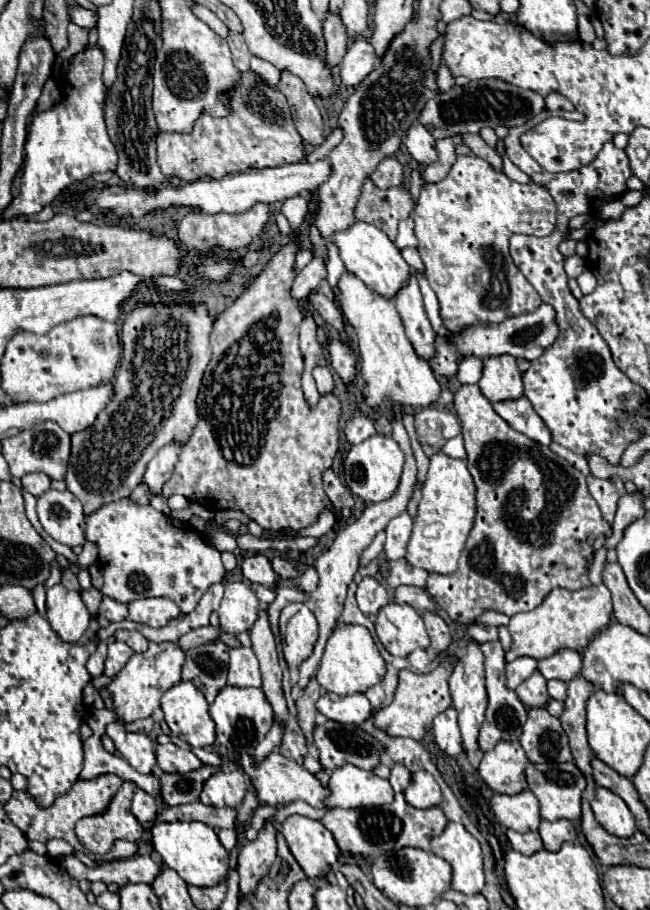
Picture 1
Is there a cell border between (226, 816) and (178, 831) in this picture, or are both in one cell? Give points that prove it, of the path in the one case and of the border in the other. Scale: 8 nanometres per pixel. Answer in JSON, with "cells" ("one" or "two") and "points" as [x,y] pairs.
{"cells":"two","points":[[159,820],[163,822],[203,822],[203,824],[211,826],[211,828],[213,828],[213,830],[216,831]]}

